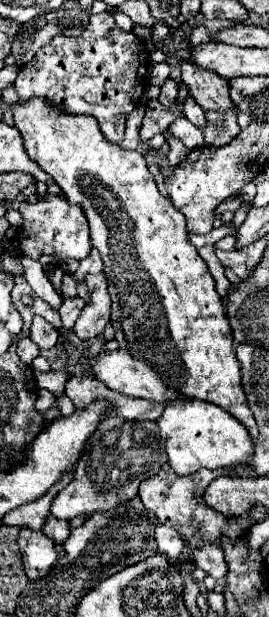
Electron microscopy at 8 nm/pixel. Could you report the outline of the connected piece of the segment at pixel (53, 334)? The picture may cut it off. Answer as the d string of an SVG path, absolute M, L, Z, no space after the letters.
M34 317L32 319L32 327L30 327L30 339L42 349L42 351L48 351L56 345L56 339L58 339L58 329L54 329L44 317Z

